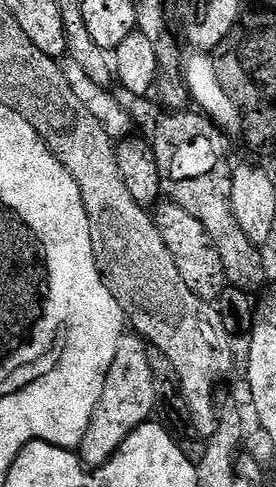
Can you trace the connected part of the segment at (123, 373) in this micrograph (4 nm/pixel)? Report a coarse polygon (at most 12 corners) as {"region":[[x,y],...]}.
{"region":[[124,332],[77,450],[104,465],[161,398],[148,342]]}

